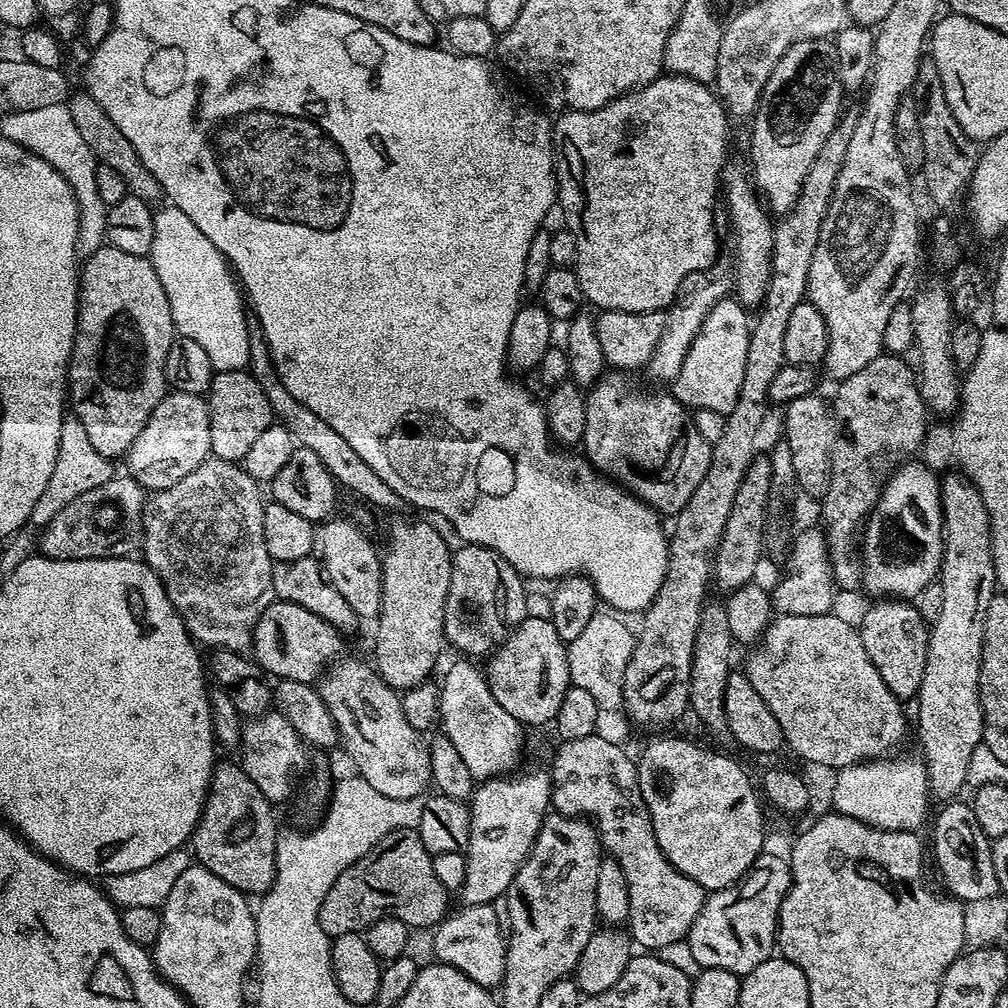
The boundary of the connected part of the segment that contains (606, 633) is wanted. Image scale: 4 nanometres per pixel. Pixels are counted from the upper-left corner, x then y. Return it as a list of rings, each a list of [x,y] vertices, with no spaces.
[[[603,614],[592,616],[590,622],[586,622],[586,627],[582,629],[582,634],[578,634],[578,638],[574,638],[567,645],[571,683],[575,687],[587,690],[604,714],[614,711],[615,708],[619,709],[623,705],[622,682],[626,674],[626,666],[636,645],[633,629],[631,632],[620,621],[623,619],[619,615],[608,615],[612,616],[603,616]]]

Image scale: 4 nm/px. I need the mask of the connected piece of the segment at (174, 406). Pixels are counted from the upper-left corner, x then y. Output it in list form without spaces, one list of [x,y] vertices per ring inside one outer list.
[[[172,390],[164,395],[158,406],[154,406],[146,426],[142,426],[138,438],[134,438],[129,446],[126,472],[146,490],[161,492],[174,486],[174,482],[182,482],[186,474],[209,459],[211,451],[210,418],[205,397]]]

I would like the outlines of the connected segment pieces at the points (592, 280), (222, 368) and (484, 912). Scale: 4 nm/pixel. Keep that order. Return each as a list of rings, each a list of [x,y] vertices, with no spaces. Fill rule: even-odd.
[[[662,74],[644,87],[610,100],[604,108],[593,112],[568,110],[557,116],[560,117],[555,117],[554,120],[554,140],[562,161],[562,171],[558,176],[558,208],[564,211],[564,216],[568,219],[567,231],[572,232],[578,242],[574,271],[584,291],[585,301],[589,305],[593,304],[596,310],[605,312],[664,312],[668,307],[671,309],[685,287],[684,279],[695,272],[706,271],[716,260],[716,216],[712,213],[712,207],[716,204],[716,196],[718,200],[718,189],[722,184],[720,171],[724,168],[724,155],[728,152],[728,120],[730,121],[720,97],[707,84],[699,84],[685,76]]]
[[[175,206],[167,207],[161,212],[157,211],[152,217],[154,242],[150,259],[162,282],[162,290],[166,290],[166,298],[170,302],[172,327],[180,336],[198,342],[198,346],[206,350],[206,358],[210,358],[216,372],[243,372],[248,368],[253,337],[248,333],[248,316],[244,313],[246,300],[242,295],[241,285],[214,242],[210,242],[210,238],[206,238],[206,234],[202,234],[202,230],[198,230],[198,226],[194,226],[194,222],[190,222],[190,218],[186,218],[182,210]]]
[[[470,904],[461,907],[461,912],[445,915],[435,929],[436,937],[432,940],[432,948],[436,951],[435,956],[441,963],[453,965],[462,970],[472,981],[478,982],[487,988],[494,988],[503,981],[505,970],[505,947],[506,932],[502,927],[502,916],[495,912],[492,904]]]

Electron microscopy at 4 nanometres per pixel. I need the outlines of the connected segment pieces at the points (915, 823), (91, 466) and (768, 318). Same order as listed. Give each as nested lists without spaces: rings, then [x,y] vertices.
[[[900,756],[897,760],[888,759],[892,758],[871,758],[839,769],[835,773],[831,807],[843,816],[861,820],[875,828],[891,832],[919,829],[922,814],[930,801],[927,767],[920,758],[911,760],[908,756]]]
[[[67,413],[62,424],[62,434],[59,438],[58,458],[46,488],[39,501],[34,504],[29,523],[37,528],[43,528],[57,516],[70,502],[76,500],[92,489],[104,487],[112,478],[110,473],[111,463],[99,455],[91,445],[86,426],[74,413]]]
[[[800,190],[798,198],[794,202],[791,212],[783,217],[784,220],[777,225],[777,240],[775,250],[772,255],[772,277],[768,283],[768,289],[764,295],[764,303],[759,309],[760,317],[755,318],[748,333],[748,349],[746,350],[746,370],[744,371],[744,381],[742,390],[738,394],[738,402],[743,404],[756,404],[758,408],[766,408],[769,403],[768,391],[770,382],[774,382],[774,374],[782,370],[786,363],[784,359],[784,339],[786,338],[786,322],[790,314],[794,314],[794,306],[805,303],[808,290],[808,275],[810,274],[810,258],[814,254],[814,246],[818,246],[818,234],[822,222],[818,222],[818,210],[808,208],[806,200],[802,200],[802,193],[806,190]]]

